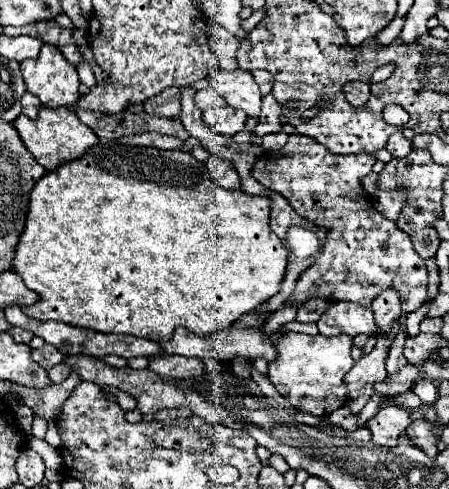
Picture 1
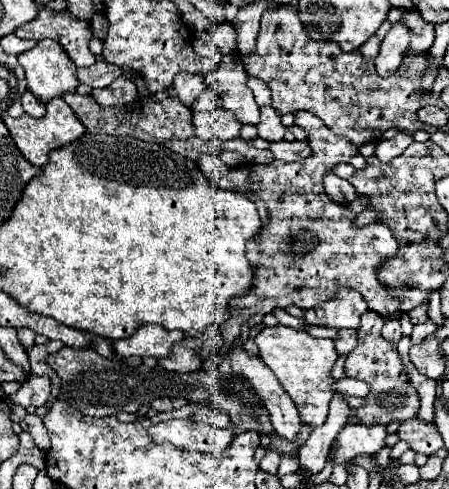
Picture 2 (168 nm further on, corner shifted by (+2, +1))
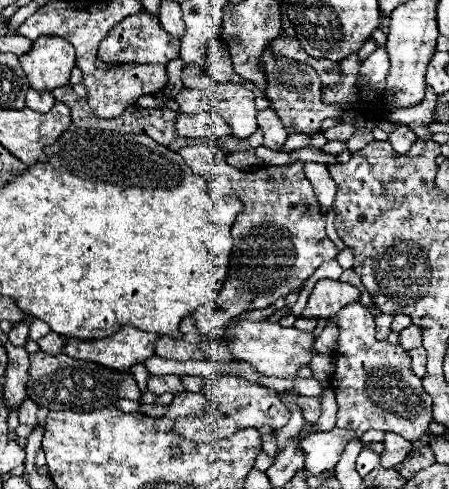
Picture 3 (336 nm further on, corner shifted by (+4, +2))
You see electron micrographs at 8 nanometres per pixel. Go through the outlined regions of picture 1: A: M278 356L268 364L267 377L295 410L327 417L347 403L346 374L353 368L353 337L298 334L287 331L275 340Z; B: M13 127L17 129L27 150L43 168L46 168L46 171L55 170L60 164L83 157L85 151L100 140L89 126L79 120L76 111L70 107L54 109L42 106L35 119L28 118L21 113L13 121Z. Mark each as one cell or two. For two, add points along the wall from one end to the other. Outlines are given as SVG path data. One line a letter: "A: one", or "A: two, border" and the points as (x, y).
A: one
B: one

